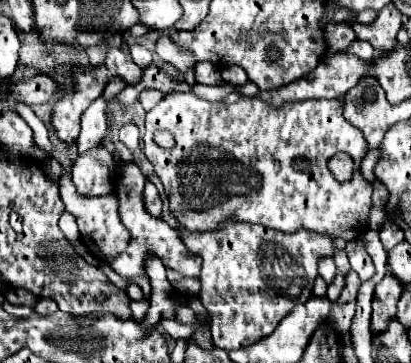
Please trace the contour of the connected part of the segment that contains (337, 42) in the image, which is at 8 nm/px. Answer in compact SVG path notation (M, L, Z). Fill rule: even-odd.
M327 23L325 39L327 39L327 45L333 53L341 53L355 41L355 33L347 23L341 23L341 25Z

